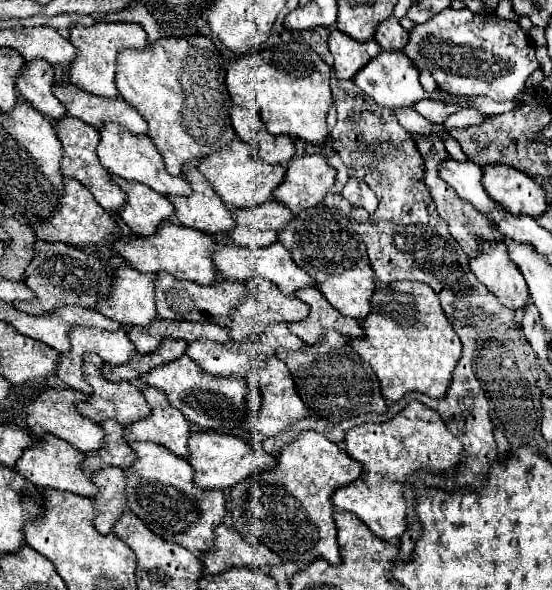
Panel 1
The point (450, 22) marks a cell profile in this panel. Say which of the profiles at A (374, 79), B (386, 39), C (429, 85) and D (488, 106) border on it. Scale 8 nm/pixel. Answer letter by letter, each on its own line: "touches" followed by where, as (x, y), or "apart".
A: touches (411, 60)
B: touches (407, 41)
C: touches (431, 75)
D: touches (492, 98)

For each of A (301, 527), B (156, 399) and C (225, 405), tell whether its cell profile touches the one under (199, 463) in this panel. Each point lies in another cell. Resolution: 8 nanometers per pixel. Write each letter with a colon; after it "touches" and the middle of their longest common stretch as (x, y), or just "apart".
A: touches (252, 472)
B: touches (186, 445)
C: touches (219, 432)

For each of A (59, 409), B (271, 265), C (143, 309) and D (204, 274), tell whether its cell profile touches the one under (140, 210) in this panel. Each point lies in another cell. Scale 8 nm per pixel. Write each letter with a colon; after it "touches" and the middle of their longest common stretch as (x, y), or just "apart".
A: apart
B: apart
C: apart
D: touches (152, 233)

